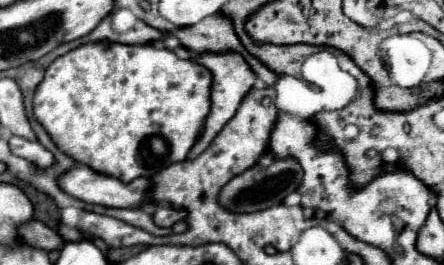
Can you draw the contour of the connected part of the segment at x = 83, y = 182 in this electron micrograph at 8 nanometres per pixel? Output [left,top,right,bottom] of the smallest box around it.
[58,164,152,208]

